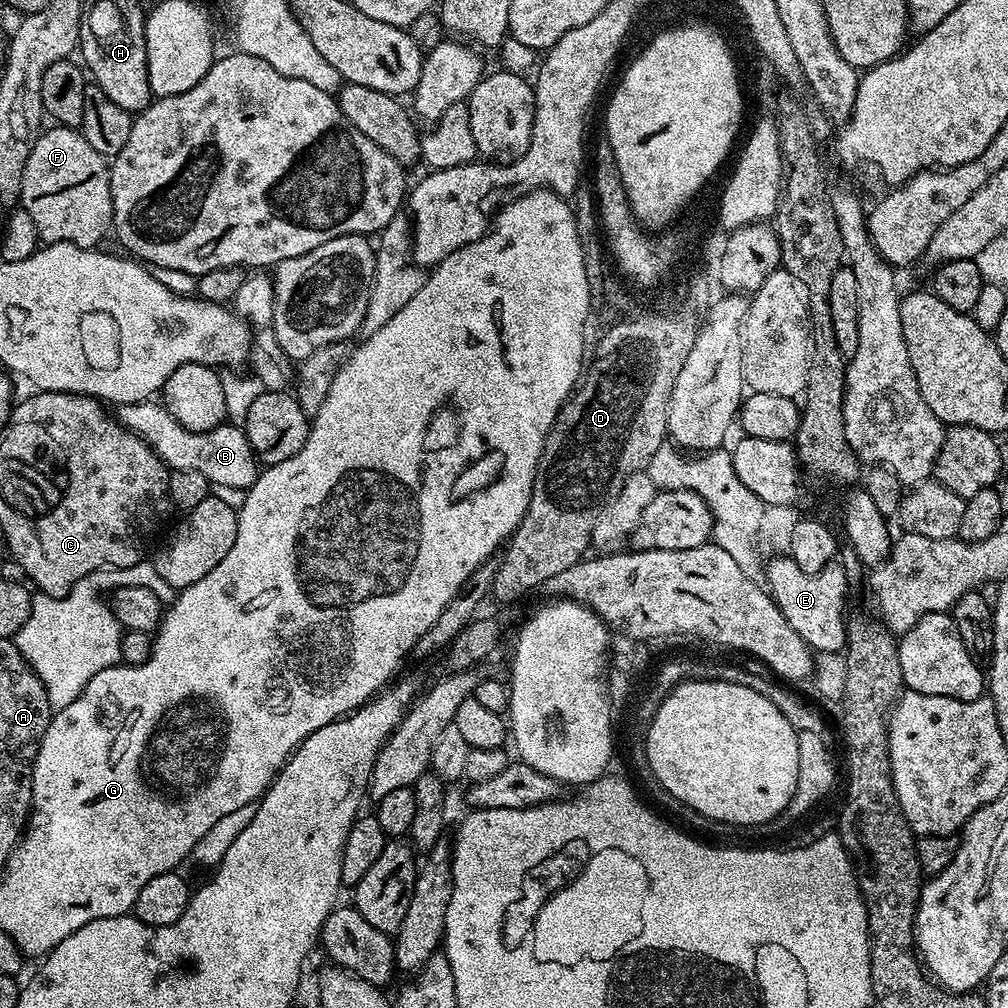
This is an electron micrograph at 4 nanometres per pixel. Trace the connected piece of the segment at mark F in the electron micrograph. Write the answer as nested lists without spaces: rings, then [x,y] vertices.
[[[52,126],[52,129],[41,131],[40,137],[34,142],[34,150],[30,150],[30,158],[26,158],[26,170],[22,170],[22,182],[18,193],[19,207],[33,218],[34,226],[37,228],[39,239],[44,244],[77,244],[79,248],[95,249],[96,244],[104,235],[109,235],[112,228],[112,191],[110,190],[110,171],[109,161],[102,155],[98,154],[98,150],[94,150],[94,146],[90,146],[90,142],[86,142],[84,133],[75,128],[66,128],[63,126]]]

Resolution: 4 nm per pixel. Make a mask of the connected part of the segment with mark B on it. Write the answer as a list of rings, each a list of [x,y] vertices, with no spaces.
[[[152,398],[137,404],[119,405],[118,419],[135,436],[141,436],[171,471],[194,470],[202,474],[209,485],[234,486],[247,490],[262,471],[250,442],[244,437],[243,427],[236,427],[235,424],[225,422],[205,432],[188,430],[174,418],[174,414],[168,412],[163,403]]]

